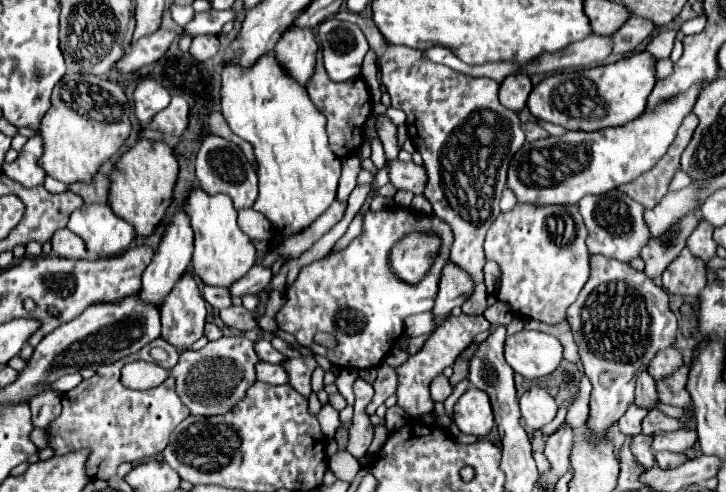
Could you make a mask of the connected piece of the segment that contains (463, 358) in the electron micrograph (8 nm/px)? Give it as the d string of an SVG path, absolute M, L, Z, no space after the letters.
M471 344L471 346L457 358L457 362L455 362L455 366L453 366L453 376L449 378L451 386L455 386L457 382L461 382L461 380L467 378L467 360L471 360L471 356L475 354L475 348L477 348L477 346L479 346L479 344Z

